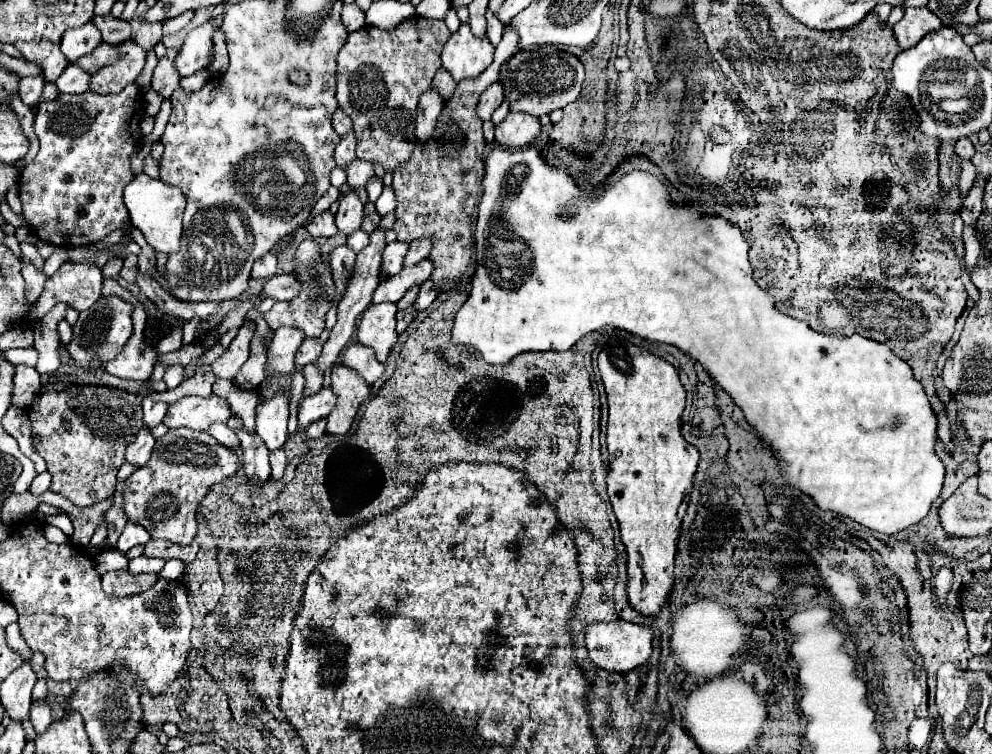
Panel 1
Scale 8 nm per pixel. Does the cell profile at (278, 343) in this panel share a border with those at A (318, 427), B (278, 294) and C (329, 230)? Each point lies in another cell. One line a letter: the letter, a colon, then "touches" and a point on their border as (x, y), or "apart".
A: apart
B: apart
C: apart

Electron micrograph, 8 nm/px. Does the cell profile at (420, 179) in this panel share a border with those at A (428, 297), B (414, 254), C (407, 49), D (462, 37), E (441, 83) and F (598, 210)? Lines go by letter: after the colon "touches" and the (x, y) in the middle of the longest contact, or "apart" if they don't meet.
A: touches (434, 286)
B: touches (423, 239)
C: touches (408, 157)
D: touches (483, 70)
E: touches (452, 93)
F: touches (475, 218)

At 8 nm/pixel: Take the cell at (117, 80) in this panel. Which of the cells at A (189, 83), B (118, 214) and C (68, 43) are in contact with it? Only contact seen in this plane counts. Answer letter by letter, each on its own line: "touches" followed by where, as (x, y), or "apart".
A: apart
B: touches (111, 93)
C: apart

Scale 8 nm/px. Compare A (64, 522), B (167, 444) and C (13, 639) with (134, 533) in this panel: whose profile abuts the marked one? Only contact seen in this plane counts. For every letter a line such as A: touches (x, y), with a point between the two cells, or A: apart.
A: apart
B: touches (142, 526)
C: apart

